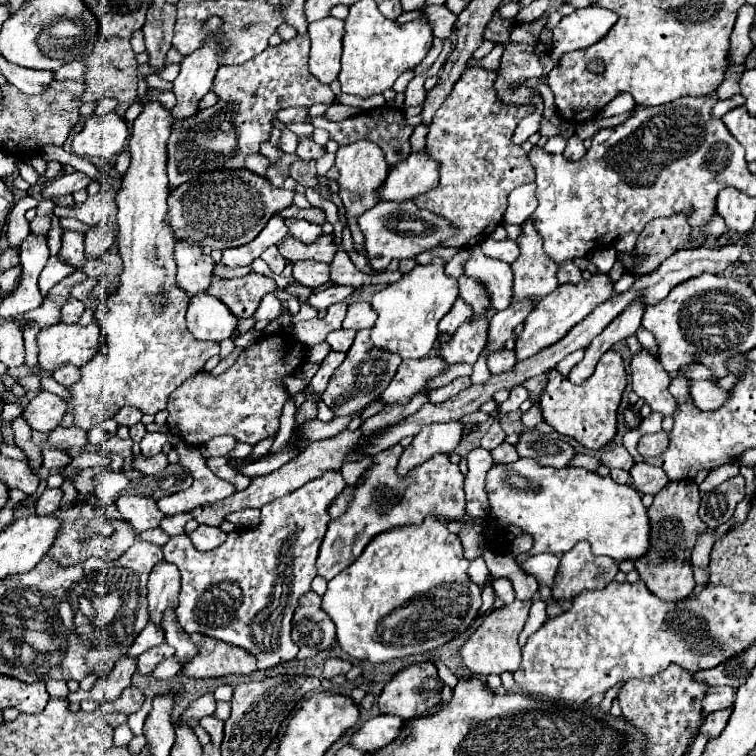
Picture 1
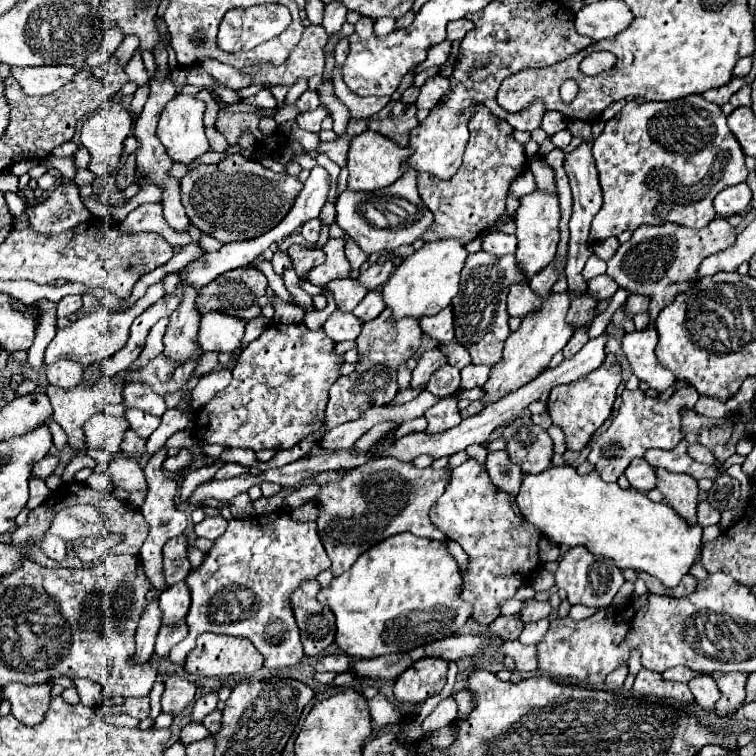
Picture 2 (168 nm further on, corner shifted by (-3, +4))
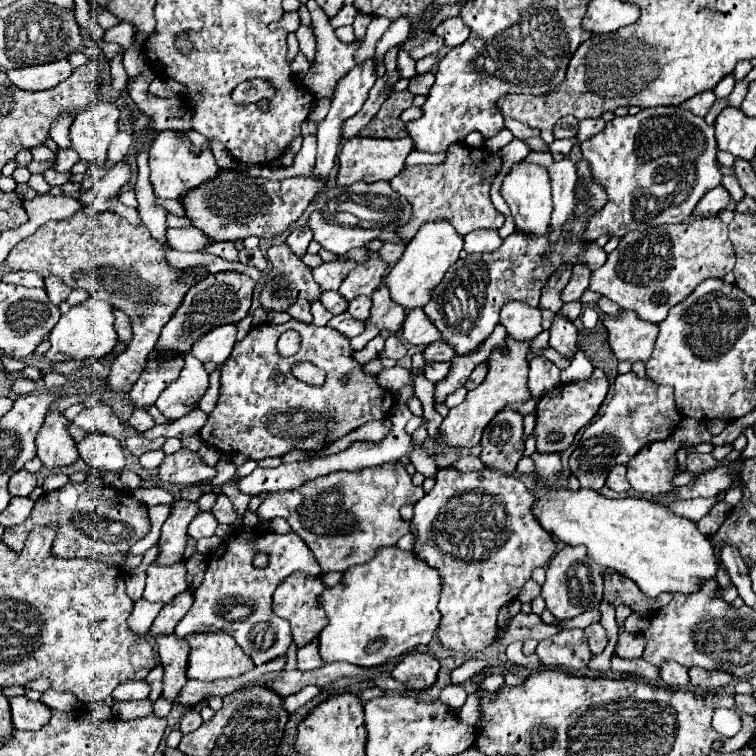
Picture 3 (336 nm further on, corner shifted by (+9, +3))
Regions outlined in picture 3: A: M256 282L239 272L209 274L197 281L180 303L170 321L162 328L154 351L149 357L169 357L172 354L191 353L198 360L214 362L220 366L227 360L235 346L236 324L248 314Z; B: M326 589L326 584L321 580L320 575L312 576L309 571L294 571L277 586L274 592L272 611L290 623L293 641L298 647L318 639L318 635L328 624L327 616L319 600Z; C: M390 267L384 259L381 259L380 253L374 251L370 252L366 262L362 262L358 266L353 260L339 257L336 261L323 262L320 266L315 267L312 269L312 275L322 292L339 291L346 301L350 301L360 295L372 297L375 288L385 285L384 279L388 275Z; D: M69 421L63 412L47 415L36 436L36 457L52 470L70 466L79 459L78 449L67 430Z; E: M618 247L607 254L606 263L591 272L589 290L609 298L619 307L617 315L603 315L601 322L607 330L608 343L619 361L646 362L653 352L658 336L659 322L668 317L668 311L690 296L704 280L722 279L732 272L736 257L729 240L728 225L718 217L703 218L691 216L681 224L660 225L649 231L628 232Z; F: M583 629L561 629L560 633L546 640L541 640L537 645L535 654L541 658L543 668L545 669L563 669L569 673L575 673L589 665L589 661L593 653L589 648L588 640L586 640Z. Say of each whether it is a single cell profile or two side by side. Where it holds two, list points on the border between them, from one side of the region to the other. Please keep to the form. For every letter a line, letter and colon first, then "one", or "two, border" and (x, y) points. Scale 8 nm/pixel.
A: two, border (235, 325), (227, 323), (212, 328), (192, 345), (191, 352)
B: one
C: two, border (356, 265), (341, 282), (339, 290)
D: one
E: two, border (619, 309), (633, 310), (642, 319), (651, 321), (656, 325)
F: one

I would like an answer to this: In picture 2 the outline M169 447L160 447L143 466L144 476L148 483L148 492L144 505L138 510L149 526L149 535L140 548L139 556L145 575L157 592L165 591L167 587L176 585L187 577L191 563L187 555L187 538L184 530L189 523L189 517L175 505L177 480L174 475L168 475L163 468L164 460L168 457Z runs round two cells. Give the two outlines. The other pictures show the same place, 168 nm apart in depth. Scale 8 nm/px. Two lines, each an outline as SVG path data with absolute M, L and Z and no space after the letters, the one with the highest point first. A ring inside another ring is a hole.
M163 446L157 449L156 453L152 454L143 466L144 476L148 483L148 492L145 497L146 501L143 503L144 505L138 509L149 526L149 535L140 548L139 556L145 575L148 576L150 584L158 593L167 589L163 575L162 551L164 545L169 539L184 534L184 530L190 521L186 513L181 511L174 503L178 486L177 480L175 480L174 475L168 475L167 470L163 468L164 460L168 457L168 448Z
M184 534L169 539L164 545L163 575L167 587L176 585L187 577L191 569L191 563L187 555L187 540Z

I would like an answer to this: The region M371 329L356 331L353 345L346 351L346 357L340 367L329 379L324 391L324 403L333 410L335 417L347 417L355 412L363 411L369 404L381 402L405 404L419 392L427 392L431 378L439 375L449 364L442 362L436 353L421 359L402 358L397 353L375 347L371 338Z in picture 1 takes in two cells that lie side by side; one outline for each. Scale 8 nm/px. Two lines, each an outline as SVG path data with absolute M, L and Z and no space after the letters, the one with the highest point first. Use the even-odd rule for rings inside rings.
M371 329L356 331L353 345L346 351L346 357L340 367L334 371L329 379L328 387L324 391L324 403L333 410L335 417L347 417L355 412L363 411L369 404L378 402L381 395L393 377L397 374L402 358L397 353L385 351L375 347L371 338Z
M436 353L421 359L402 360L397 374L378 402L384 405L408 403L416 393L427 392L430 379L439 375L447 366L449 364L442 362Z

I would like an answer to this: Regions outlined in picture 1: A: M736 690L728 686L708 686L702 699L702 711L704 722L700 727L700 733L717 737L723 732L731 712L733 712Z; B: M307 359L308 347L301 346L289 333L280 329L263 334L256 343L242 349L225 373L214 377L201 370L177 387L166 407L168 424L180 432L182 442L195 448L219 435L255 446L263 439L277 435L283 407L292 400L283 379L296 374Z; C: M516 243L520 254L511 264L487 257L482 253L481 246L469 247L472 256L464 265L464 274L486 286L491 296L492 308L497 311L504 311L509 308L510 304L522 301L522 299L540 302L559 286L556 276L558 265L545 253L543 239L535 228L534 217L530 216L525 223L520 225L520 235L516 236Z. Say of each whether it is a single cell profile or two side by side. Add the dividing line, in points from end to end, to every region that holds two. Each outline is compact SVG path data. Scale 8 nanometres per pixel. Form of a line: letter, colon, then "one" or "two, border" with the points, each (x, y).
A: two, border (732, 705), (713, 711), (704, 718)
B: one
C: two, border (510, 264), (513, 277), (512, 302)

